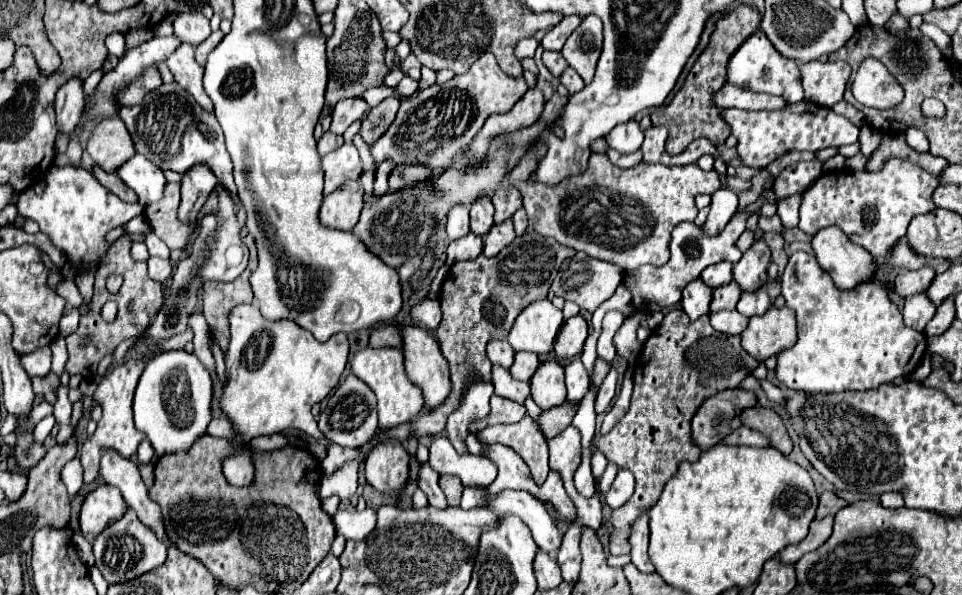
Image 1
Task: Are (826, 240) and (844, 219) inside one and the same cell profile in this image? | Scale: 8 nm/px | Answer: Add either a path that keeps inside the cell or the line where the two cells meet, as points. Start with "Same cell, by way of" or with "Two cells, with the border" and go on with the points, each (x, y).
Two cells, with the border (810, 238), (814, 237), (814, 234), (821, 231), (822, 228), (835, 226), (848, 236), (850, 242), (866, 249), (872, 256), (875, 256), (875, 259)

